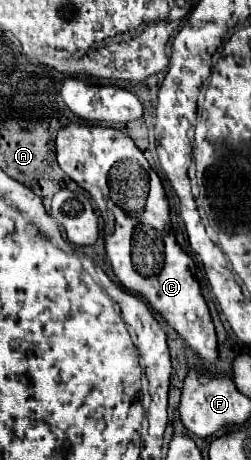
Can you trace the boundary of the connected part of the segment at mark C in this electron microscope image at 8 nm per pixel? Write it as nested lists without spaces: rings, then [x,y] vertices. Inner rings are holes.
[[[70,123],[56,135],[56,157],[60,169],[96,201],[104,219],[106,255],[122,287],[146,299],[202,357],[202,363],[212,369],[218,357],[218,343],[196,266],[170,231],[168,199],[144,153],[120,129]]]

